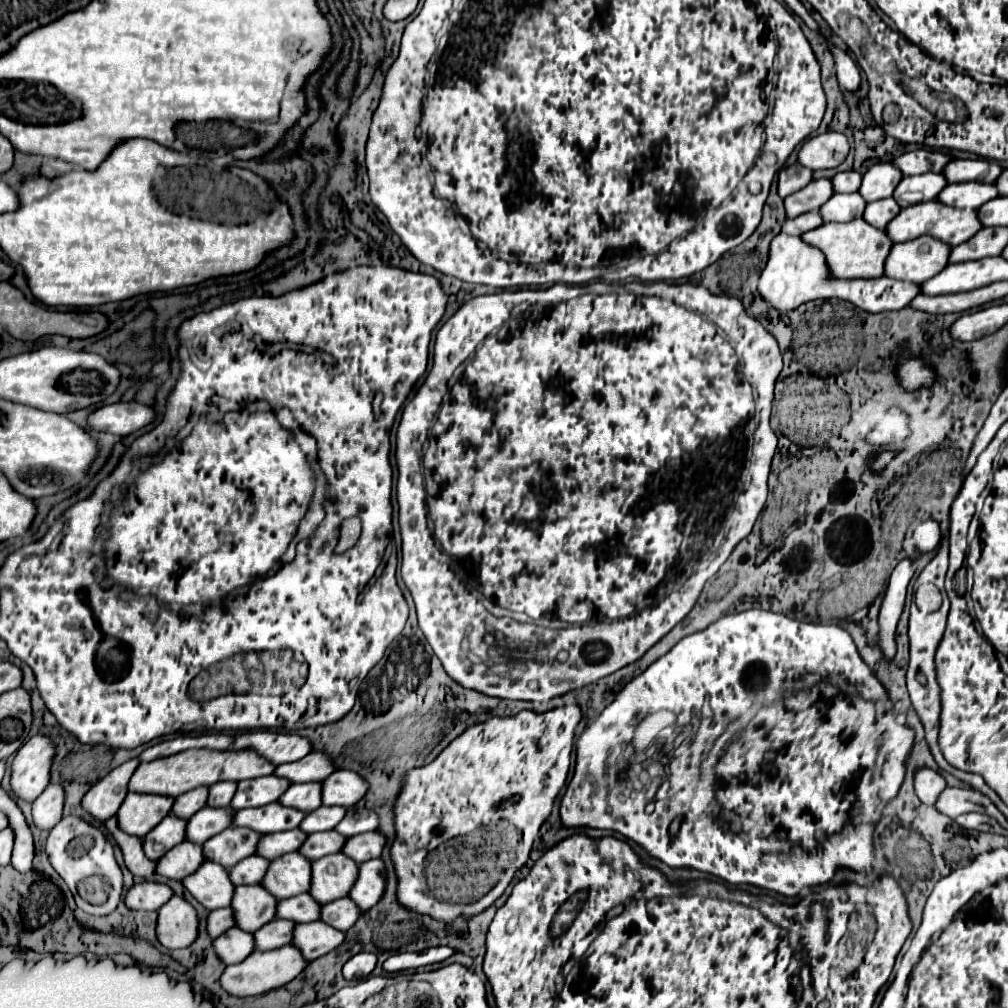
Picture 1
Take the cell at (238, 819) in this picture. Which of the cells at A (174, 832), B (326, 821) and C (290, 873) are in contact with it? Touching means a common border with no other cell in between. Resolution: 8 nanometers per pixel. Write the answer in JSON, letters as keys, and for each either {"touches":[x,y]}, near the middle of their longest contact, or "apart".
{"A":"apart","B":{"touches":[302,820]},"C":"apart"}

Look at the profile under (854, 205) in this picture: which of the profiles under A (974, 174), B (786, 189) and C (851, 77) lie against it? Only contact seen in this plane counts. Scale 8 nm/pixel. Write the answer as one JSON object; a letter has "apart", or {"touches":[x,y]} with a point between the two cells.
{"A":"apart","B":"apart","C":"apart"}

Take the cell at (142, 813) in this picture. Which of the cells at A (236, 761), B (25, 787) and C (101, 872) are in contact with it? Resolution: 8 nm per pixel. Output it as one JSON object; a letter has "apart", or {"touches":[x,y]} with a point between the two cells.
{"A":{"touches":[152,794]},"B":"apart","C":"apart"}

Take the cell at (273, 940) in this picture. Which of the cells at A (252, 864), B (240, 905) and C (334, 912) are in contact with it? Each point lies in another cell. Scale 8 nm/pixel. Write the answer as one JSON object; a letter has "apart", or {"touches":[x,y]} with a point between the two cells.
{"A":"apart","B":{"touches":[263,925]},"C":"apart"}

